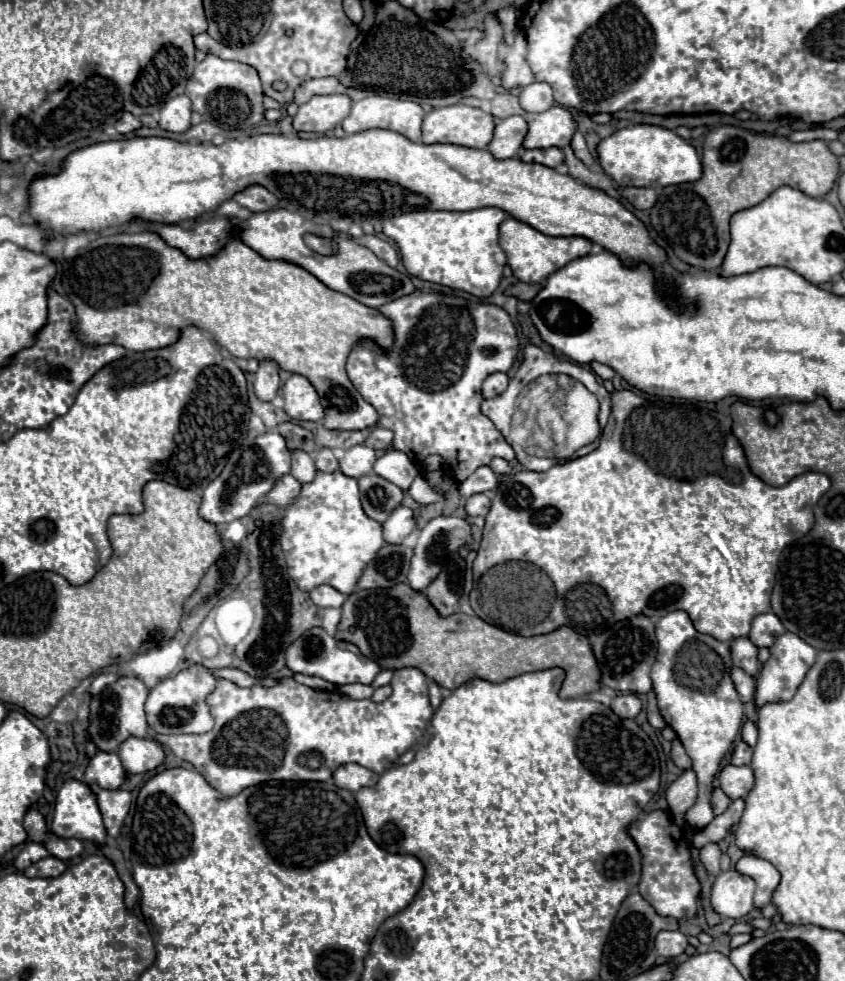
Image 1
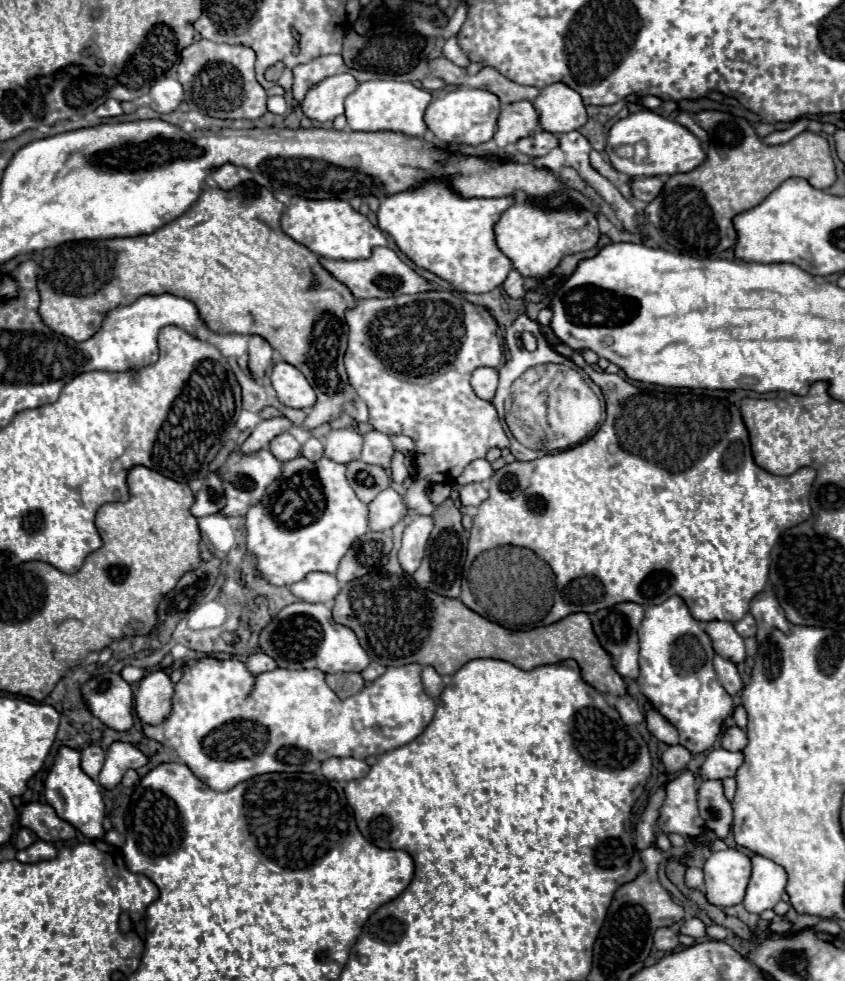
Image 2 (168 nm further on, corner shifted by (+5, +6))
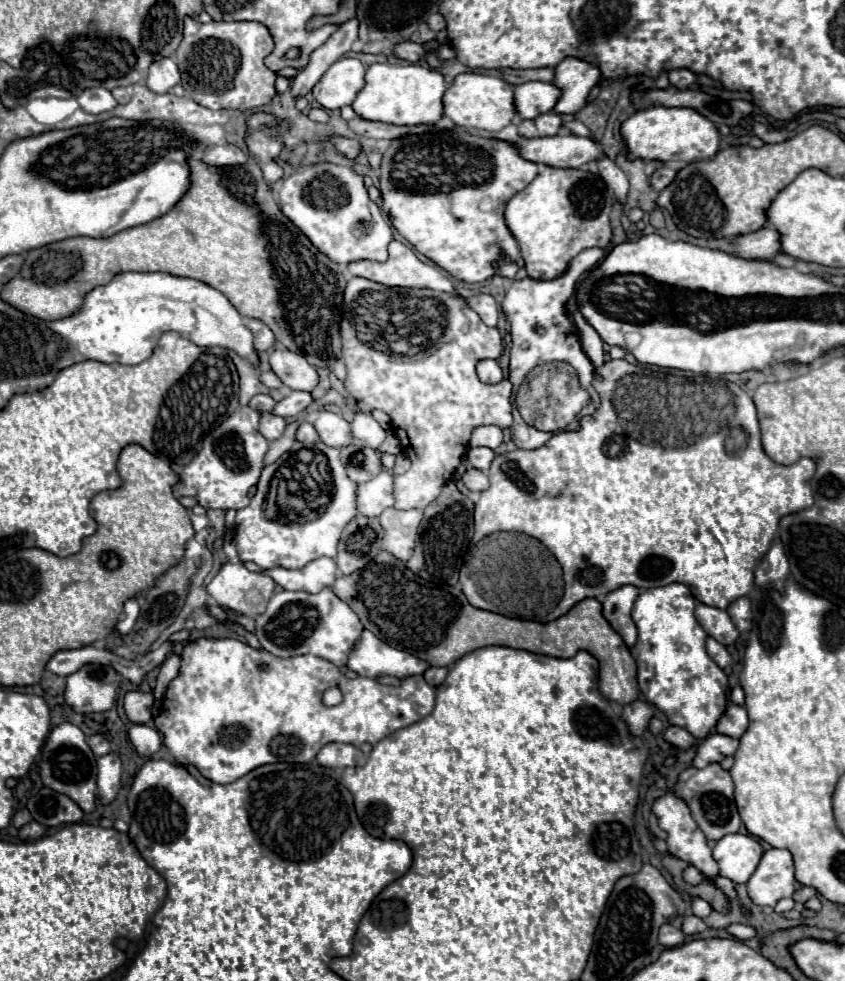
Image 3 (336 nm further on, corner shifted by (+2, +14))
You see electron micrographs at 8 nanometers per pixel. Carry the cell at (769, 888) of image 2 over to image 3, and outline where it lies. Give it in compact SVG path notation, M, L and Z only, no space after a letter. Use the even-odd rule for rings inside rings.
M769 848L747 882L749 898L757 906L775 906L781 898L791 898L795 892L793 858L789 850Z

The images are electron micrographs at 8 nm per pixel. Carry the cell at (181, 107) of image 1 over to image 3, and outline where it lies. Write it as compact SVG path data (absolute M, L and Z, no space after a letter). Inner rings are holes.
M163 58L151 64L149 76L147 76L147 88L151 88L153 92L167 94L179 82L181 82L181 74L173 58Z

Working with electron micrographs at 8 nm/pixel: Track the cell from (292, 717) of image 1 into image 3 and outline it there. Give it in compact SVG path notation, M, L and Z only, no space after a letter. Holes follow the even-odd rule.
M227 638L191 640L181 650L179 676L169 684L163 708L155 716L155 726L163 734L163 744L179 764L193 764L205 778L217 784L229 784L247 772L271 762L313 762L319 750L329 742L345 742L361 746L363 742L377 744L383 736L391 736L399 728L407 728L435 708L435 690L423 676L407 676L399 686L385 686L371 678L349 680L335 664L319 656L279 658L265 650L253 650L247 644ZM337 686L343 692L339 706L327 708L323 694L327 688Z

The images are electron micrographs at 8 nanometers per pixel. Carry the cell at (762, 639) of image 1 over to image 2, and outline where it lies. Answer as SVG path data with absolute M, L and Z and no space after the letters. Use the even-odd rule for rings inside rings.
M746 614L740 622L734 624L734 628L736 628L736 632L738 632L742 638L754 636L754 634L756 634L756 620L754 620L750 614Z

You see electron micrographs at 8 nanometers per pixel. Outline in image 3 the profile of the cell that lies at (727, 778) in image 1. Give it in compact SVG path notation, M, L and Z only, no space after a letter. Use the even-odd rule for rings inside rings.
M717 732L709 734L703 740L703 744L697 748L697 756L693 760L693 766L705 768L707 764L721 762L723 758L733 756L737 752L737 746L739 746L739 740L735 740L735 738L729 738L729 736L717 734Z

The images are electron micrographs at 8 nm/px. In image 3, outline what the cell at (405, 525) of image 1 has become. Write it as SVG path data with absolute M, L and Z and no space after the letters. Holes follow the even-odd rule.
M383 470L373 480L359 484L357 492L357 510L363 516L377 518L383 510L391 508L395 504L393 496L393 474L389 470Z

